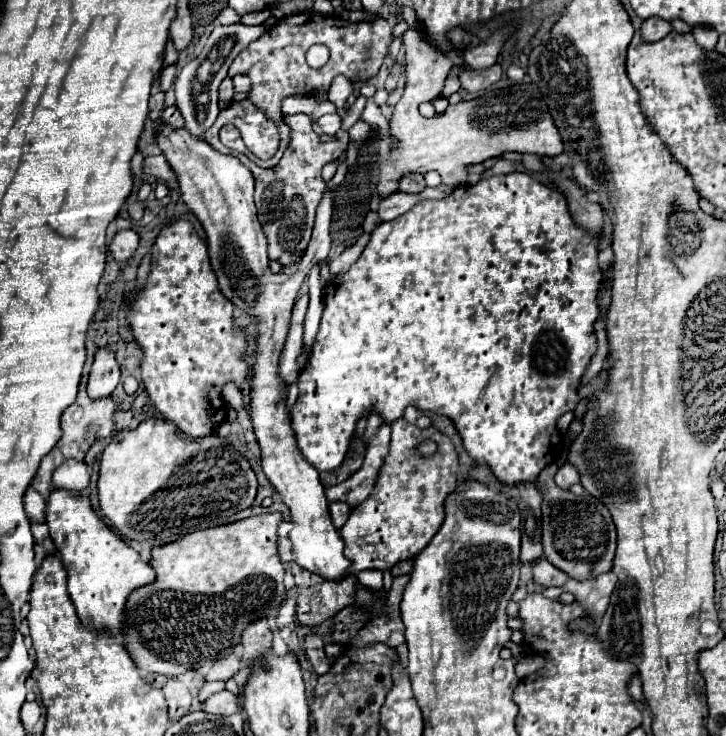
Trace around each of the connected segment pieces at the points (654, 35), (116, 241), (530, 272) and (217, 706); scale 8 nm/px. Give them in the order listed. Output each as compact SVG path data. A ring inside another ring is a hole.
M647 18L641 26L641 36L647 42L657 42L661 38L665 38L671 32L671 22L661 20L661 18Z
M119 230L111 242L109 242L109 252L117 262L127 262L133 252L137 250L139 244L139 236L133 230Z
M525 172L485 176L475 186L459 186L443 200L421 200L397 220L381 222L371 232L371 240L359 260L343 276L335 276L325 286L325 310L321 316L321 326L315 336L315 344L311 346L307 364L299 374L299 398L291 408L299 450L319 472L335 470L341 466L353 430L365 412L377 410L381 418L391 424L393 420L401 418L401 412L409 404L413 404L419 410L429 410L451 418L473 462L489 466L503 484L537 480L541 470L549 466L563 450L560 449L563 437L557 430L557 420L575 408L579 398L579 378L585 374L593 354L597 352L593 324L599 316L597 292L601 282L603 272L597 264L597 238L589 234L589 230L577 228L567 208L565 196L559 190L543 184L541 180L535 180Z
M229 690L217 692L205 700L203 712L217 714L217 716L231 716L237 712L237 698Z

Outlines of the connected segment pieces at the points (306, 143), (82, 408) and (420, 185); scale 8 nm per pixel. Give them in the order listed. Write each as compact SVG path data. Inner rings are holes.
M295 114L295 116L285 116L285 124L291 128L293 138L289 148L285 150L281 162L271 170L271 168L259 168L255 166L245 154L227 150L221 140L219 140L219 128L213 124L209 132L205 132L205 140L219 152L223 154L233 154L237 156L255 176L255 204L259 210L259 222L263 224L263 232L269 242L269 258L279 260L283 266L293 266L301 260L315 222L315 210L323 198L323 192L327 188L325 180L321 178L321 168L327 162L337 160L349 144L349 134L347 130L339 130L335 140L329 140L325 144L319 142L319 136L311 128L311 118L305 114Z
M87 340L85 344L87 348L87 362L85 362L85 368L83 368L83 378L81 378L81 384L79 384L79 394L77 394L77 400L61 414L61 430L63 430L63 436L61 440L55 444L55 448L41 460L39 468L37 468L37 474L31 482L31 486L43 496L47 498L53 490L53 484L51 484L51 476L55 472L57 466L61 466L65 460L69 458L77 458L77 460L83 460L85 454L89 452L91 444L99 438L107 438L111 432L113 432L113 412L115 412L115 404L111 398L101 398L101 400L91 400L85 392L85 384L87 384L87 374L89 374L89 368L93 364L93 354L97 352L97 344Z
M409 174L409 176L403 176L403 178L401 178L399 190L401 190L401 192L413 192L413 194L417 194L417 192L423 192L425 186L427 186L427 184L425 184L423 174Z

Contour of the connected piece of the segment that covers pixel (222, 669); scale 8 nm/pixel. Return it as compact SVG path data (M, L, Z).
M235 654L227 656L225 660L219 660L211 666L211 670L207 672L205 680L221 680L221 682L227 682L229 678L233 678L237 672L239 672L241 664L239 664L239 658Z

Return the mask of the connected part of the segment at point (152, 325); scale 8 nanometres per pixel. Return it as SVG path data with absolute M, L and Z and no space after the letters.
M178 219L159 232L151 248L151 272L143 288L129 302L127 320L137 344L143 348L143 384L155 408L163 414L163 418L177 422L189 436L199 438L213 434L225 420L221 398L223 384L233 380L237 386L243 386L249 382L251 370L243 360L247 346L245 336L241 330L233 328L233 304L221 294L215 272L209 266L207 246L197 236L191 222Z

